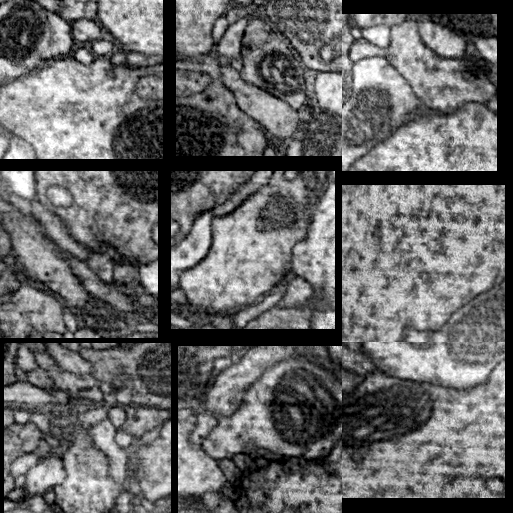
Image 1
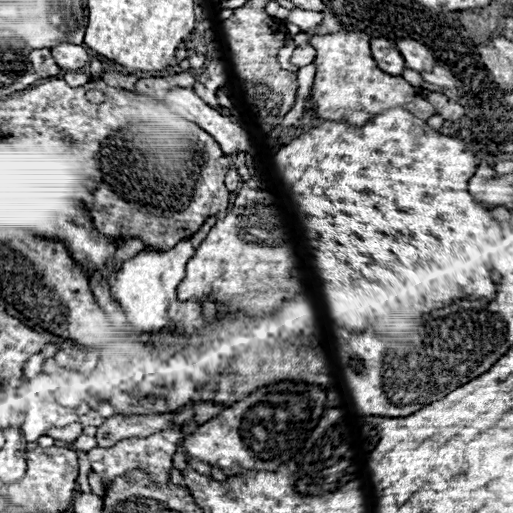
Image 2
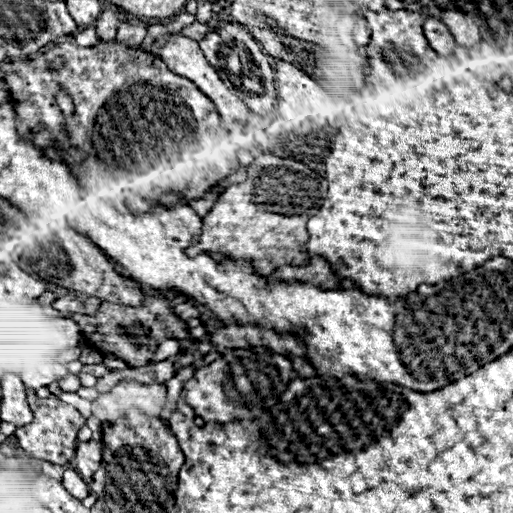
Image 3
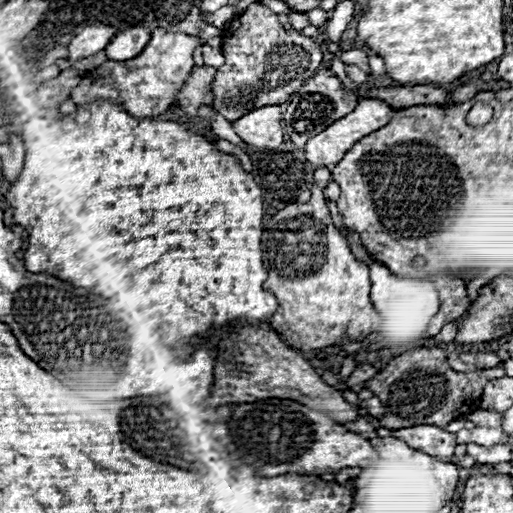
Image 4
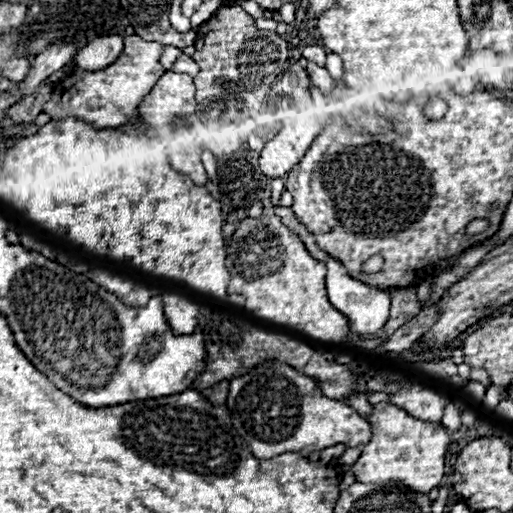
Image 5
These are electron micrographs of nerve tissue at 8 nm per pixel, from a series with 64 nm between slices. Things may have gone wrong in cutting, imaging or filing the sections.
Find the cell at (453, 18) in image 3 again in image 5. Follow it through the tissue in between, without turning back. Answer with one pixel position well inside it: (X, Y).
(93, 350)

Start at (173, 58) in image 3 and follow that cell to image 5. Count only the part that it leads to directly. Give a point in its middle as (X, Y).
(276, 159)

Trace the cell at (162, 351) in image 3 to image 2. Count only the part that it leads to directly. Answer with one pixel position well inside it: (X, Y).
(182, 395)

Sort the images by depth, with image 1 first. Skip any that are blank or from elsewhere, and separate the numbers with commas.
1, 5, 4, 2, 3

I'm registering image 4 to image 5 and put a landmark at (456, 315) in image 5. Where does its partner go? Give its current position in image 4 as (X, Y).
(503, 311)

